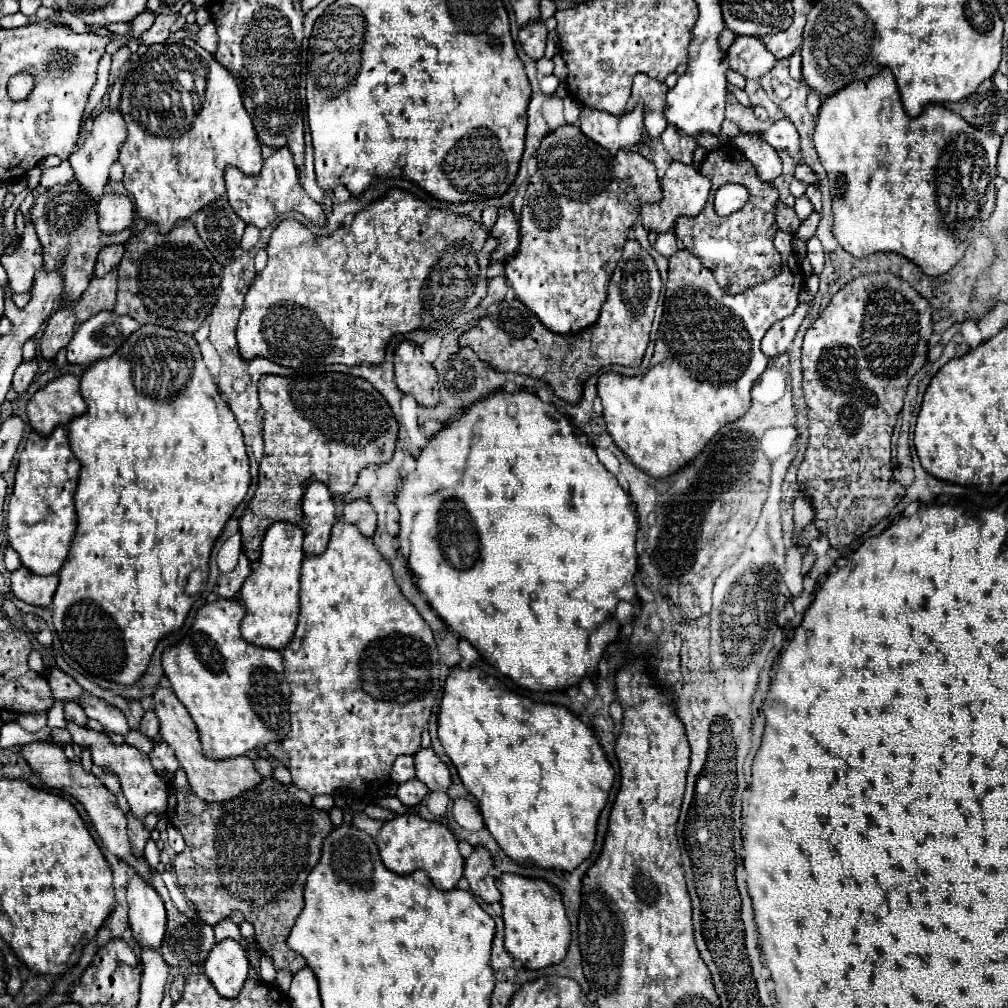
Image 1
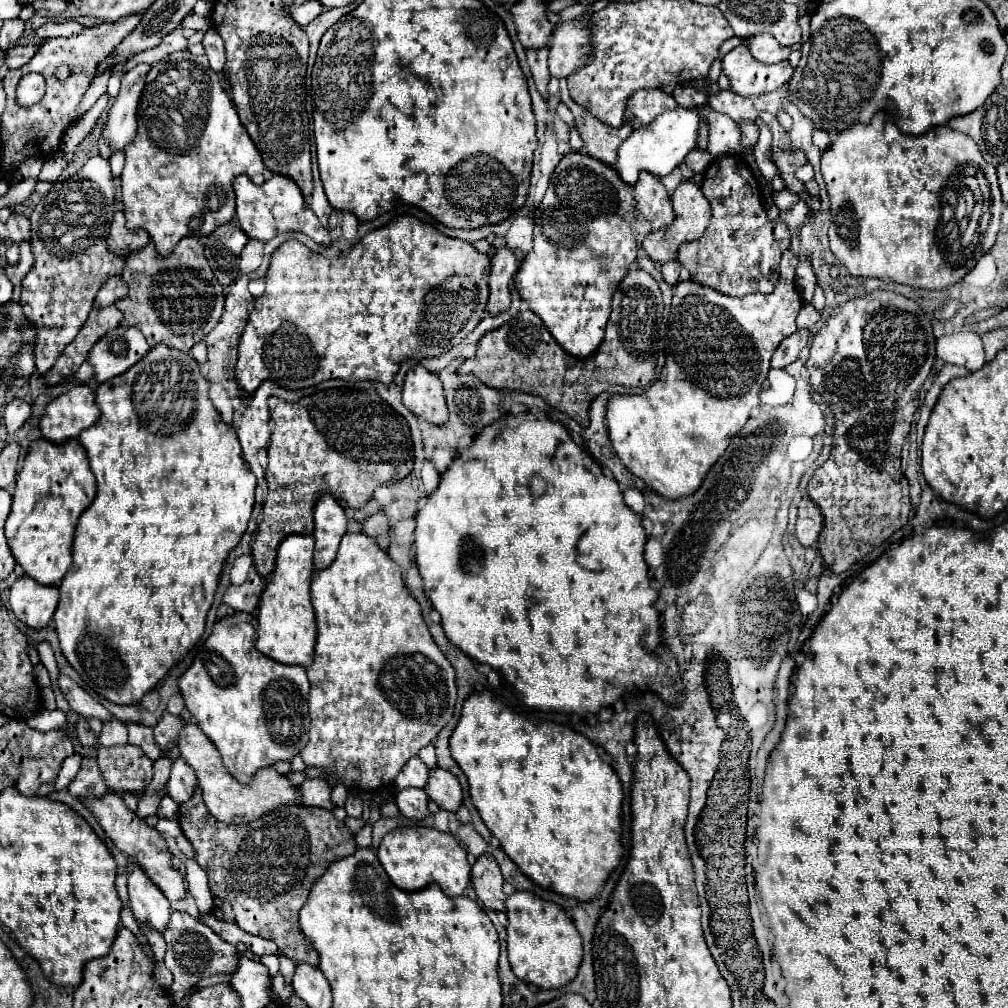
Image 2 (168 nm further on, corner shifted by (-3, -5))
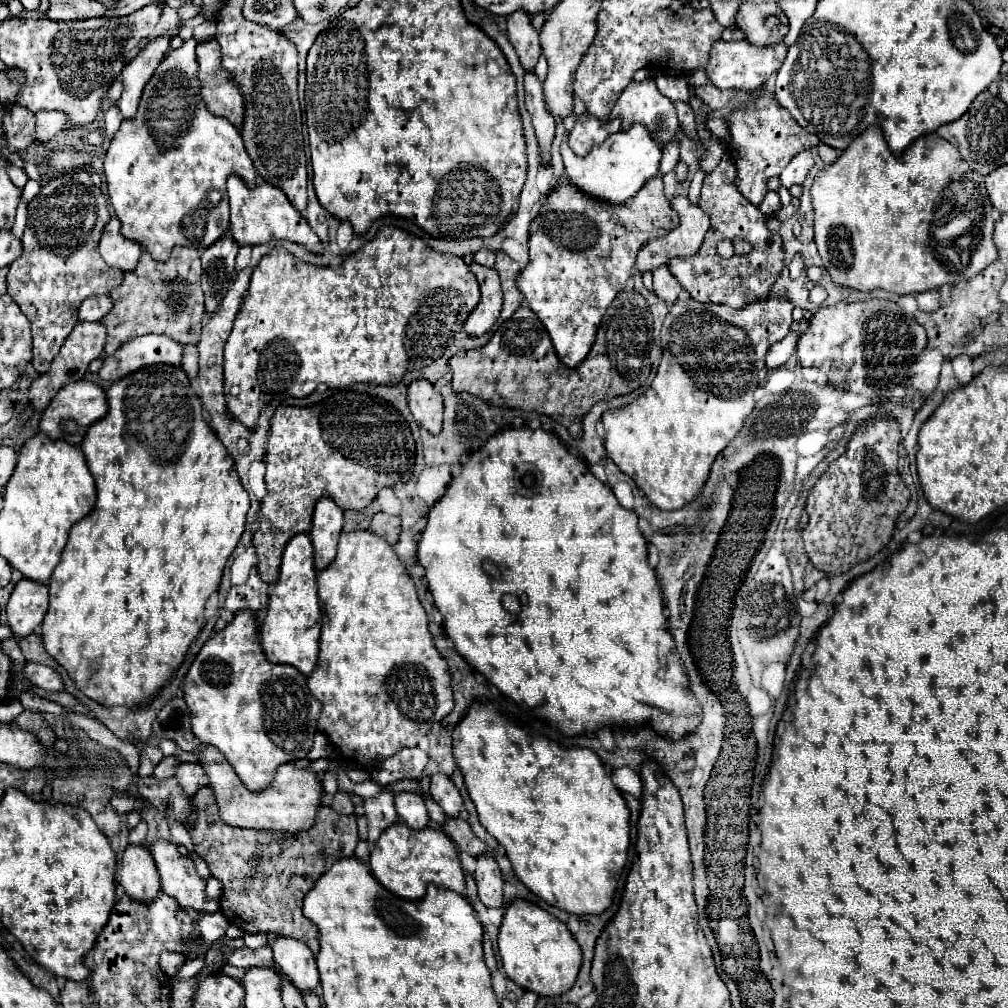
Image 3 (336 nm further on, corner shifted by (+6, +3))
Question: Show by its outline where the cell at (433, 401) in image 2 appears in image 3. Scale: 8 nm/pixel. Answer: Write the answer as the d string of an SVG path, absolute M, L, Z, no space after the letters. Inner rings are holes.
M414 380L408 386L408 406L414 420L430 434L438 434L442 430L442 396L436 394L428 380Z

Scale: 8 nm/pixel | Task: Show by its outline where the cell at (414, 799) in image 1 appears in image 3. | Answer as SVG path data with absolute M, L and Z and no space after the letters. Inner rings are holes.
M400 792L396 794L396 812L404 824L414 830L422 830L430 824L428 810L424 806L424 798L414 792Z

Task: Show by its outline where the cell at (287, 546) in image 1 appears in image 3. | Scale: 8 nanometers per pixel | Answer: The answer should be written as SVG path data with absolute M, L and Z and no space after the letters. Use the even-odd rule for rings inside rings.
M308 534L294 536L286 544L280 578L272 586L268 614L260 630L266 658L274 664L290 664L298 668L304 676L310 676L318 662L318 638L322 630L322 610L318 602L316 574L318 572L314 568L314 548Z

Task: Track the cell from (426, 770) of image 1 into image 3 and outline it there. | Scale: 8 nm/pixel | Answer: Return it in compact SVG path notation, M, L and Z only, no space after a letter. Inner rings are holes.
M434 774L430 778L430 794L442 806L442 810L446 812L448 818L460 816L464 802L462 802L462 796L460 796L458 788L454 786L454 782L450 782L450 778L446 778L444 774Z

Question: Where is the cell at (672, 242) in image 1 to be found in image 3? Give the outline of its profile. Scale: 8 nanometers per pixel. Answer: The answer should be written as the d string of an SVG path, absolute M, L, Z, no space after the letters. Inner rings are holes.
M660 266L658 270L654 270L654 292L656 296L664 298L664 302L670 306L678 300L682 286L678 286L678 282L672 278L670 270L666 266Z

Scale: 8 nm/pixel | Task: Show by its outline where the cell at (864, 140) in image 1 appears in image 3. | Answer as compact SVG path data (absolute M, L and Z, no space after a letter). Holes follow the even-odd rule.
M870 126L832 164L826 166L810 190L814 208L814 242L824 270L840 288L872 292L882 288L894 294L918 294L944 284L962 284L996 262L998 250L992 240L992 204L984 176L972 172L960 158L958 148L936 134L918 138L900 158L888 148L882 130Z

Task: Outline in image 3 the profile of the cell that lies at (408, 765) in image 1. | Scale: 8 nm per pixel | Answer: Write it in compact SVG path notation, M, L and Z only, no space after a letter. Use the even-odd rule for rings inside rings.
M404 748L386 762L382 762L382 766L378 766L374 774L374 782L380 786L390 786L398 780L416 780L420 778L426 764L428 764L428 756L424 750Z

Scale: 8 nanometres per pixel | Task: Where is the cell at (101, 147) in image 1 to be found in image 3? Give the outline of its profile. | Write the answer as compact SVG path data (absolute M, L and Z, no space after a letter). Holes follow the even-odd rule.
M182 22L174 30L168 30L162 36L152 38L140 50L140 54L122 70L124 92L122 92L120 100L118 100L118 108L120 108L124 119L133 118L136 114L142 90L150 82L156 68L160 66L162 56L168 54L170 40L178 34L180 26L182 26Z

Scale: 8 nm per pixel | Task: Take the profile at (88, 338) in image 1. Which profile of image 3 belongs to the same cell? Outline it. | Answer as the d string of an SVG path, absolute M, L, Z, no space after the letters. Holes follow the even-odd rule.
M146 334L126 342L114 356L104 358L104 366L100 368L100 378L108 382L116 382L134 370L148 366L180 366L182 346L166 336Z

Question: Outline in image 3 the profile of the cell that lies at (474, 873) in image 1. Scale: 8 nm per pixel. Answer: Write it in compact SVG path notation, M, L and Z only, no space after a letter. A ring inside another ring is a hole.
M478 856L478 866L474 872L476 884L478 884L478 896L484 906L488 908L500 908L504 904L504 892L502 892L502 876L498 862L492 856Z

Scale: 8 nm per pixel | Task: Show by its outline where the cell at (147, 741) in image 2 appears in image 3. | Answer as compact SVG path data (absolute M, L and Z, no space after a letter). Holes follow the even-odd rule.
M140 742L140 744L136 744L136 746L142 750L142 758L140 758L140 770L138 770L138 774L140 774L140 776L152 776L154 766L164 758L162 750L160 750L160 748L152 748L152 746L144 744L144 742Z

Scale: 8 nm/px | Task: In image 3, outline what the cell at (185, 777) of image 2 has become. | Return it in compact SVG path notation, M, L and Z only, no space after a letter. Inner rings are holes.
M180 764L176 768L176 778L186 794L196 794L200 788L210 786L208 776L200 764Z

